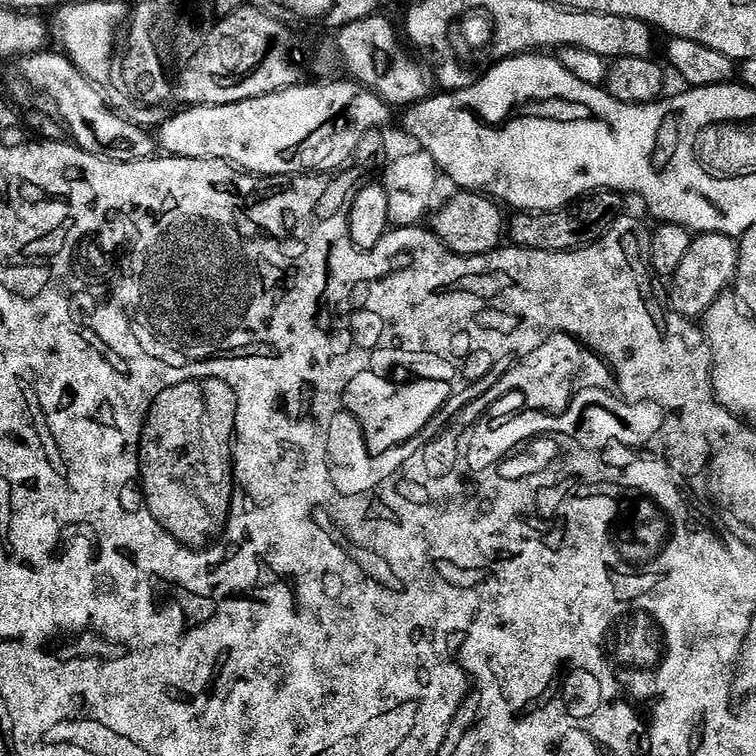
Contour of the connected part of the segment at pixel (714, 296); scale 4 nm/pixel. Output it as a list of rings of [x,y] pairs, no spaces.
[[[717,232],[699,233],[691,241],[688,251],[683,255],[675,273],[670,277],[672,283],[671,311],[689,318],[703,317],[710,306],[729,291],[736,279],[736,267],[740,257],[739,243],[733,237]]]

